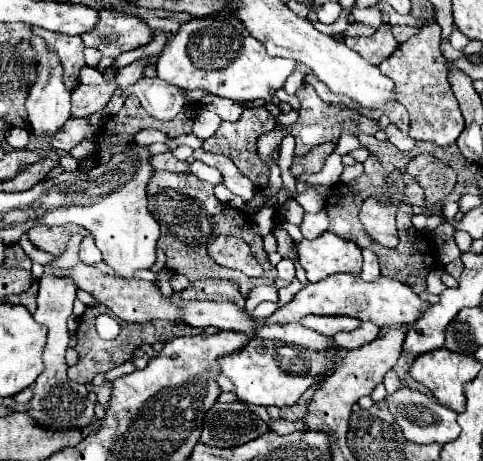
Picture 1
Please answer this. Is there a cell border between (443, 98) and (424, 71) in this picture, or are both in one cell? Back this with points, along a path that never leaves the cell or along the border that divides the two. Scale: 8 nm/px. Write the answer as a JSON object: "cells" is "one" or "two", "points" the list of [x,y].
{"cells":"one","points":[[436,83]]}

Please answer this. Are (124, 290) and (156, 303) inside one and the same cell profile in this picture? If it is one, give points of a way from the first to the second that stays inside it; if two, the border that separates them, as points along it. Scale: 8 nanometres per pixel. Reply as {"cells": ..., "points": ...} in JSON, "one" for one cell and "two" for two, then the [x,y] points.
{"cells":"one","points":[[140,298]]}

